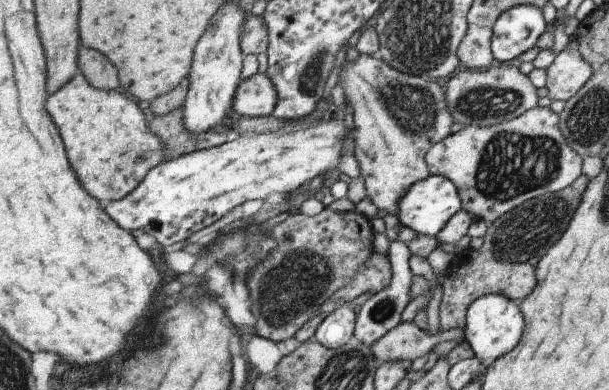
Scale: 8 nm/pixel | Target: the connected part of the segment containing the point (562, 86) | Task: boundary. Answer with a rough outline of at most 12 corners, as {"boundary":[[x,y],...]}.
{"boundary":[[576,40],[545,68],[546,96],[564,100],[590,78]]}

